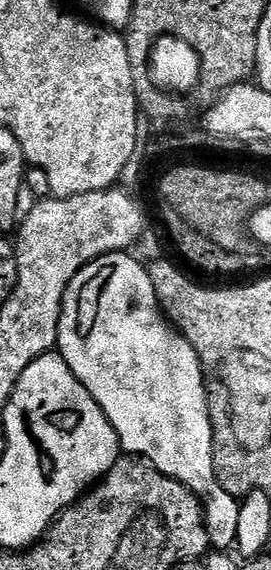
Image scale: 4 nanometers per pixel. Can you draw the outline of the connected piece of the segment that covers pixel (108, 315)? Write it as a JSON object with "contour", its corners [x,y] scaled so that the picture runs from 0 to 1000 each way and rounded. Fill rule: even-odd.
{"contour":[[[428,440],[325,461],[240,511],[210,609],[277,661],[328,684],[428,753],[450,793],[476,802],[531,805],[587,830],[705,858],[756,893],[775,961],[790,968],[830,970],[875,951],[889,884],[878,870],[841,868],[793,837],[786,747],[742,635],[720,612],[705,612],[668,582],[609,558],[579,526],[568,484],[550,477],[546,467],[458,440]]]}

